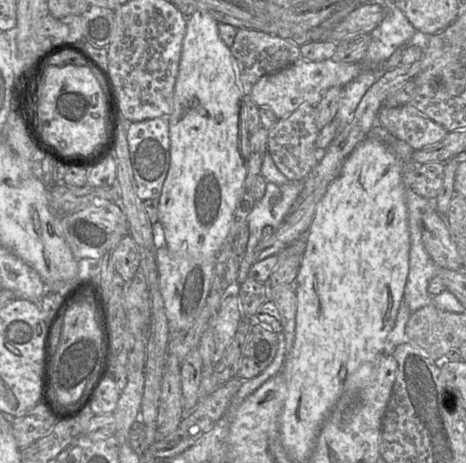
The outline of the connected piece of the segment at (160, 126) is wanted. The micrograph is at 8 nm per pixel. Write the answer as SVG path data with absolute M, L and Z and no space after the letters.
M160 117L132 122L127 131L127 143L137 196L142 201L158 199L170 164L168 120Z

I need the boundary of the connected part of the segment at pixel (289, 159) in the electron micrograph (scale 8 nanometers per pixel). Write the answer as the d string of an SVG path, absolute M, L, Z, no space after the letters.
M304 104L288 116L279 119L268 131L267 151L279 171L289 181L303 181L322 159L326 149L315 146L320 130L315 122L315 105Z

